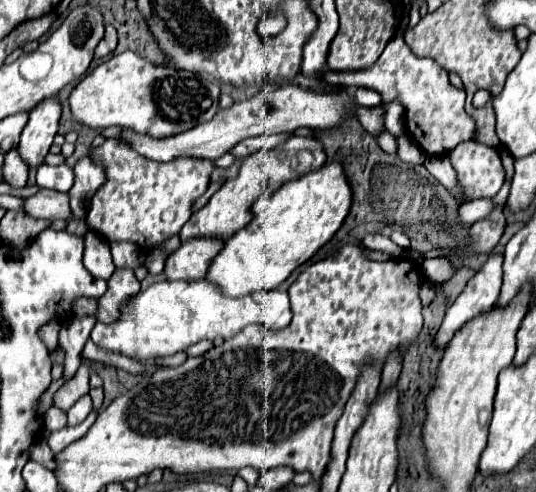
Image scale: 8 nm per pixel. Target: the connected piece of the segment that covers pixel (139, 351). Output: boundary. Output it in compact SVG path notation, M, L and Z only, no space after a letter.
M159 281L149 289L141 291L129 305L123 309L123 315L113 325L95 323L91 330L91 339L97 347L123 353L133 359L149 357L169 357L177 351L185 351L189 345L201 339L223 337L229 339L239 333L243 327L257 323L267 327L267 331L277 331L287 327L291 321L289 295L287 291L259 291L247 297L227 297L219 289L203 281Z

